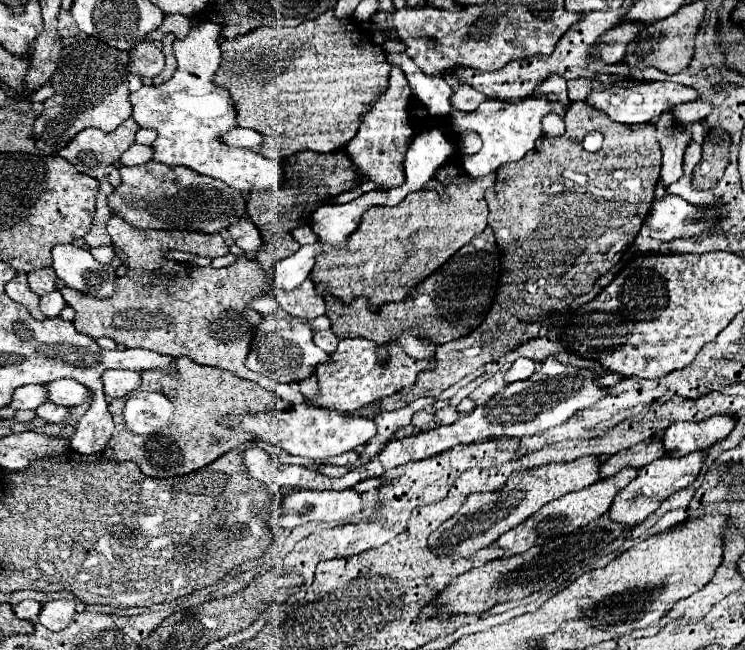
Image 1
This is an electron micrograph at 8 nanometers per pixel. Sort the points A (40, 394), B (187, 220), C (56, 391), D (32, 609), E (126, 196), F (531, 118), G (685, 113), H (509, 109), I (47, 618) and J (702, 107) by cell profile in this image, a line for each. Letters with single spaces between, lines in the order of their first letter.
A
B E
C
D
F H
G J
I

